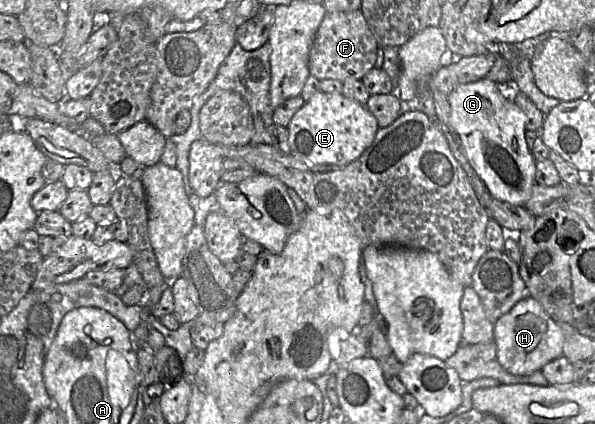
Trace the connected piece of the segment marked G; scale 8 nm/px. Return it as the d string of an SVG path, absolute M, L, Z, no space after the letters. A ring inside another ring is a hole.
M488 78L458 86L450 93L448 101L451 126L489 192L501 201L525 206L536 183L536 161L526 143L524 112L504 97L498 83Z

